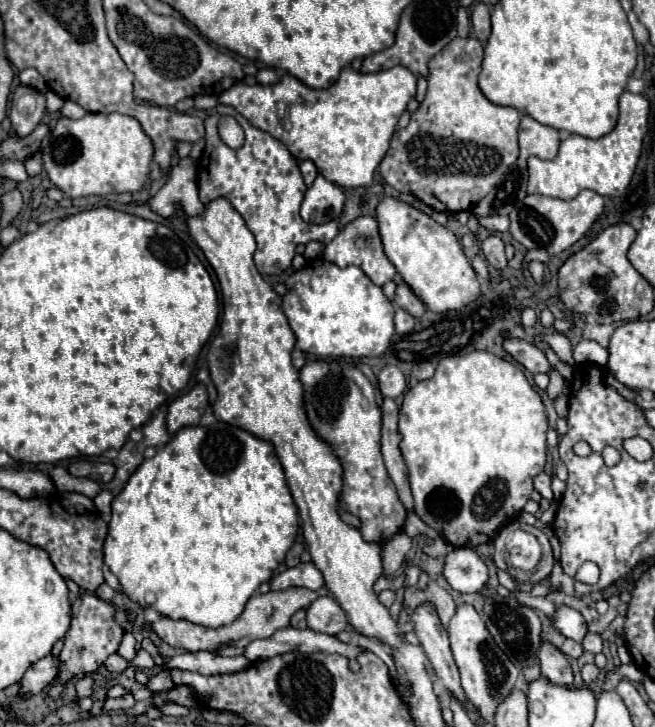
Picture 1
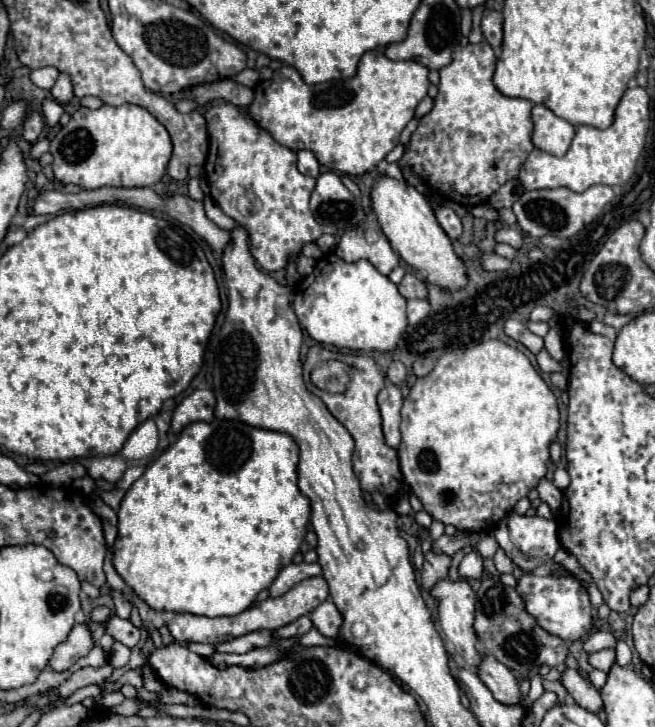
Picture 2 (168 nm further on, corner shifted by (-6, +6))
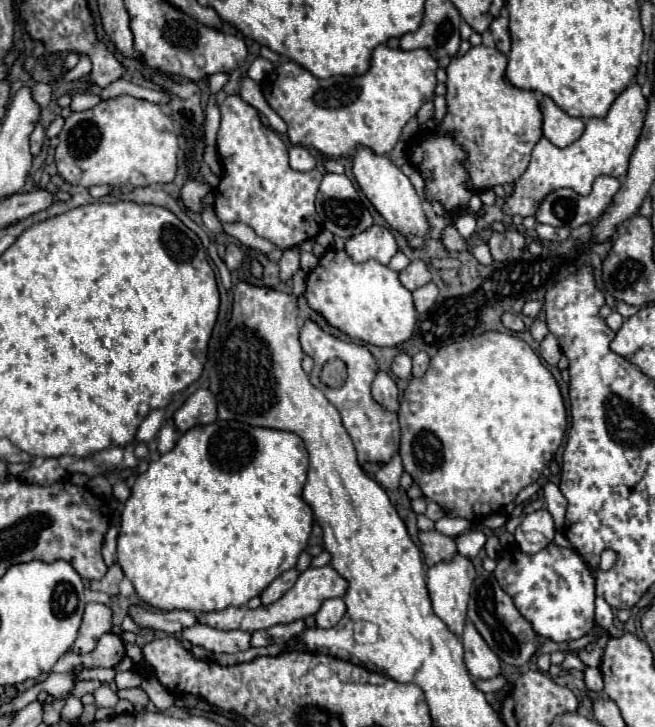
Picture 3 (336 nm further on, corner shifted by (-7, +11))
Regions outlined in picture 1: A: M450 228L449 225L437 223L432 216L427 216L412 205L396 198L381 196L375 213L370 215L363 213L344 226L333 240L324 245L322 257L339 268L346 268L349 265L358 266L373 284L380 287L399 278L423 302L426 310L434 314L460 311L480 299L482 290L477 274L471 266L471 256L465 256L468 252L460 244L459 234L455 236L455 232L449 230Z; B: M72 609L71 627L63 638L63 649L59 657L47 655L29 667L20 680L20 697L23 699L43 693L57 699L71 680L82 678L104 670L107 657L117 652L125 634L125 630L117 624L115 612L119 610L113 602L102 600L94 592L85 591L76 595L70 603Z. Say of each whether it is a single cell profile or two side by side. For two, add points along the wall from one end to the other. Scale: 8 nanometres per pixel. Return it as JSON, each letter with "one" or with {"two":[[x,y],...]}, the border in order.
{"A":{"two":[[374,213],[384,254],[394,267],[398,277]]},"B":{"two":[[58,657],[56,674],[47,687]]}}

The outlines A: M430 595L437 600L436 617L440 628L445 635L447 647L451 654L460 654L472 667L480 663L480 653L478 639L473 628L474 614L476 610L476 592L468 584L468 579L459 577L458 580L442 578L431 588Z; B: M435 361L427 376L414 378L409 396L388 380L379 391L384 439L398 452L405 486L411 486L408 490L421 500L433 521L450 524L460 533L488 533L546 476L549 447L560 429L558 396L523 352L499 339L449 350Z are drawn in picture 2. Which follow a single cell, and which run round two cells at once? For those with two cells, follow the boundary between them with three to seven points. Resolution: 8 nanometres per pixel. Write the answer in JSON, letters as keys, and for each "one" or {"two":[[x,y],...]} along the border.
{"A":"one","B":{"two":[[405,394],[400,407],[400,441],[397,448]]}}

